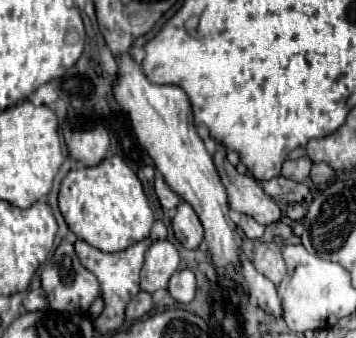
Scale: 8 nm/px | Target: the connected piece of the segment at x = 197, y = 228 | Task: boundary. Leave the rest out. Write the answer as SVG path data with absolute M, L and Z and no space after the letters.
M180 201L176 207L176 215L172 219L172 229L176 239L186 247L186 249L196 249L204 237L204 229L202 223L198 219L198 215L194 213L194 209L186 203Z

